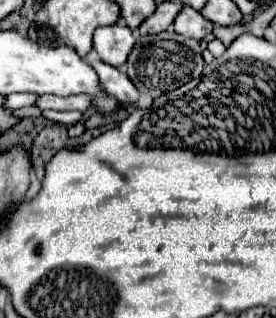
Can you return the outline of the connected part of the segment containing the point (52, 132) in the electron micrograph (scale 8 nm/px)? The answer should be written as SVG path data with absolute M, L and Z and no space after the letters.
M54 124L54 126L46 126L34 140L32 146L32 164L36 168L36 176L42 178L44 176L44 166L50 162L50 158L60 150L60 148L74 148L78 144L84 144L88 140L92 140L96 136L98 130L86 130L82 136L78 138L70 138L66 134L66 126L62 124Z

